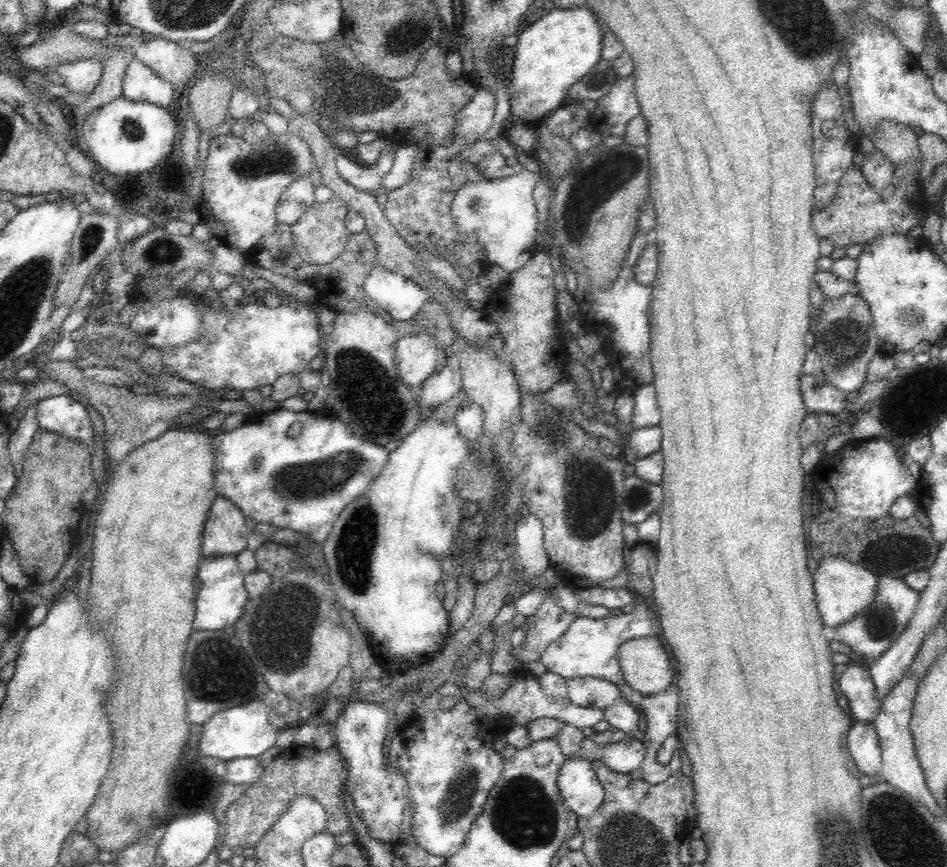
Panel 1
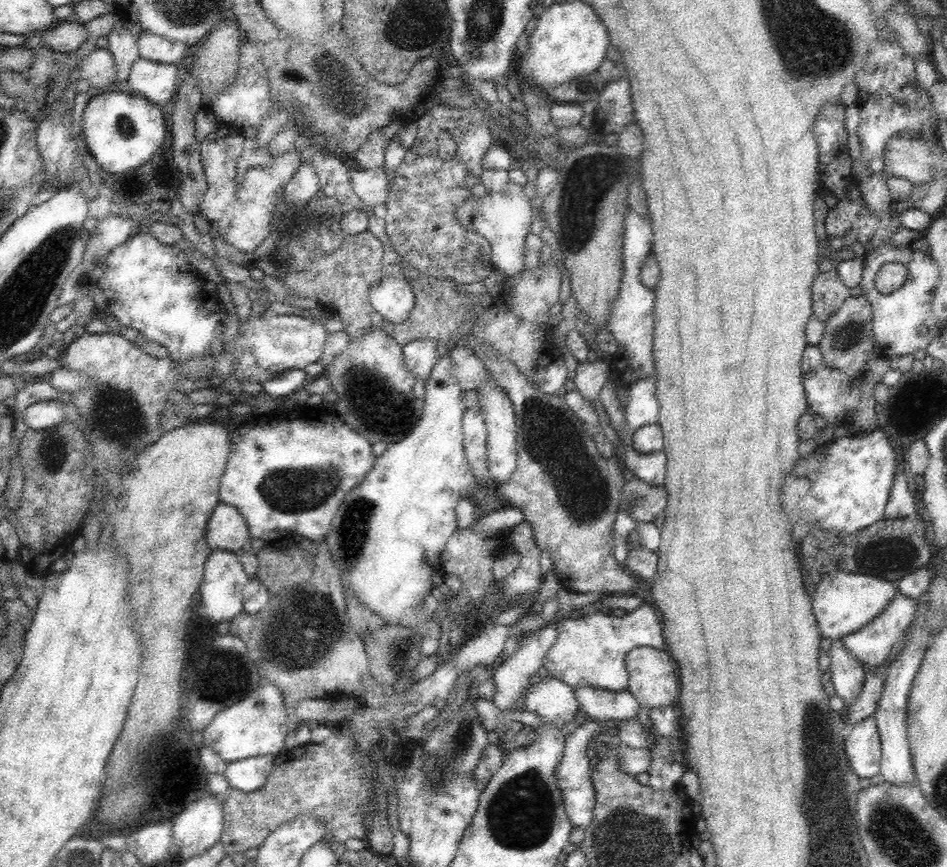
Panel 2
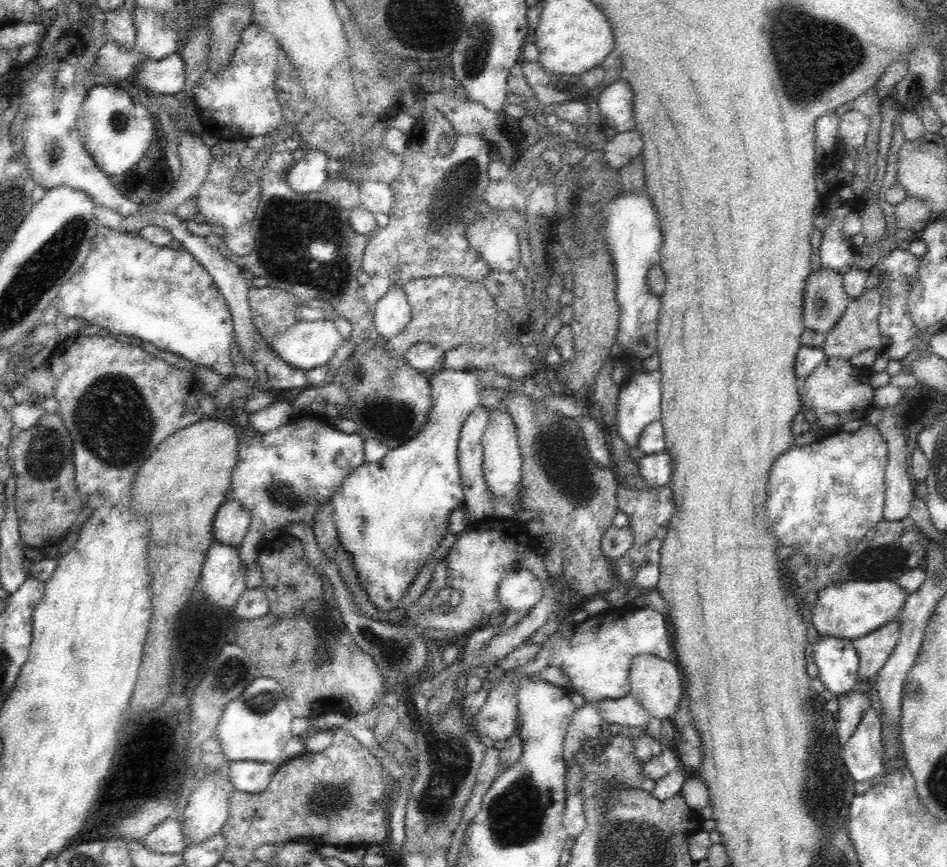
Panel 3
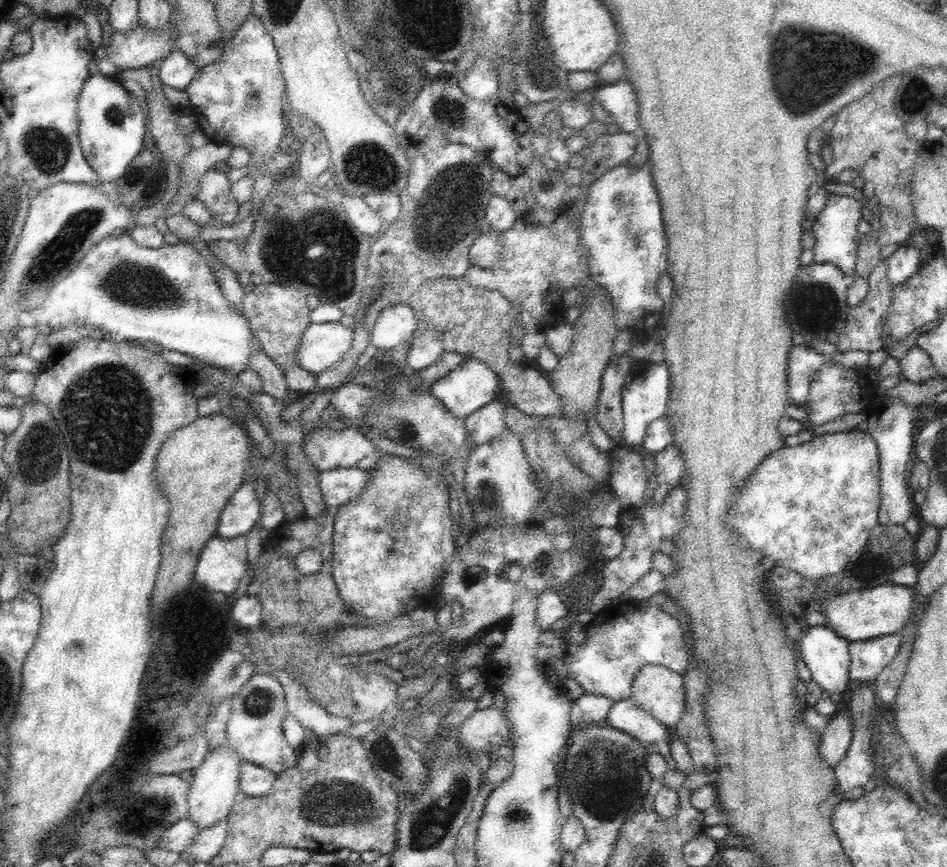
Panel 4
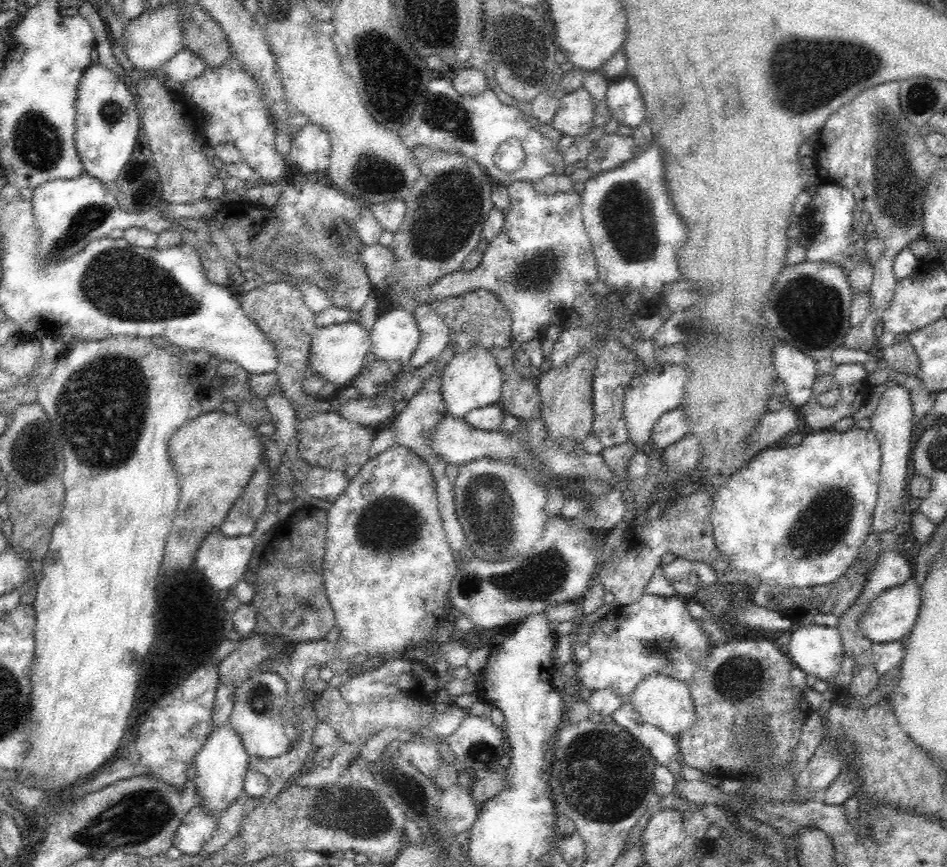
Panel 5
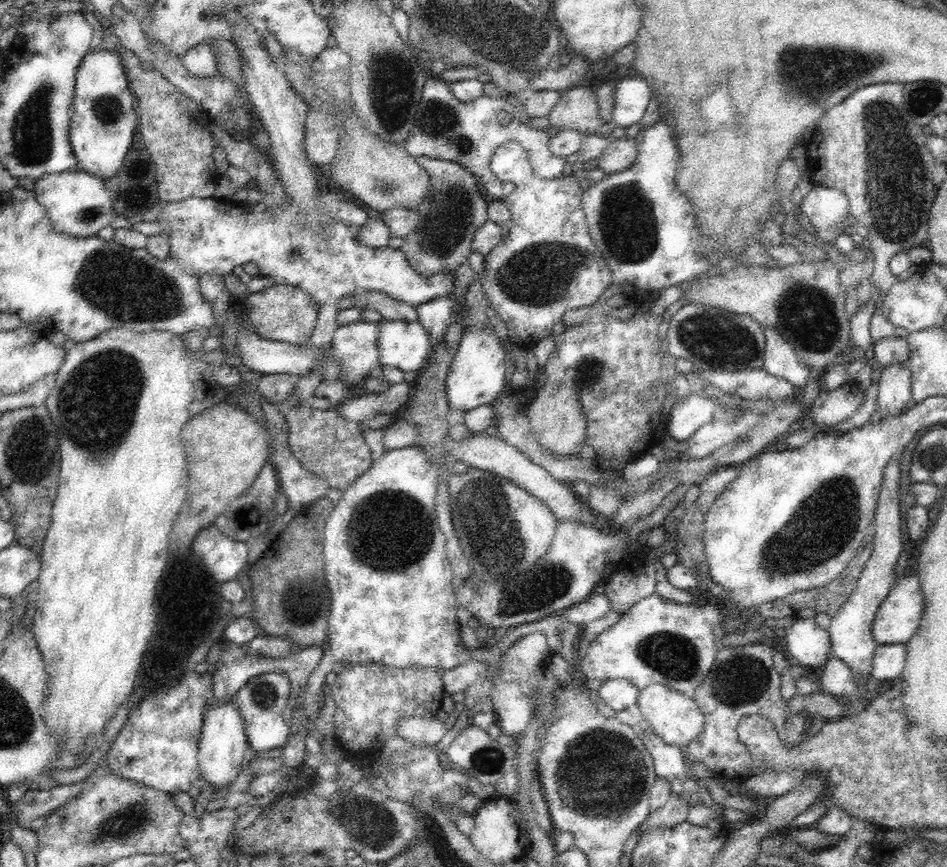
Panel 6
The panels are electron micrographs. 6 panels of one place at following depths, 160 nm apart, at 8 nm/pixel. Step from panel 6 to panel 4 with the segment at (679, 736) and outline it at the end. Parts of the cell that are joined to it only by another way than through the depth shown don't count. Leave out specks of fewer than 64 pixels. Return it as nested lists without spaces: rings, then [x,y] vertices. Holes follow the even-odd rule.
[[[646,664],[636,672],[629,697],[666,727],[679,722],[684,696],[683,675],[661,664]]]

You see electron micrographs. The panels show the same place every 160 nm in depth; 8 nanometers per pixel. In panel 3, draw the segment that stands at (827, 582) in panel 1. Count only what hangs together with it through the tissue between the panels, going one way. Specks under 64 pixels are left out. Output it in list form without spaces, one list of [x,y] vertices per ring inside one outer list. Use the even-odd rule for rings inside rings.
[[[848,580],[832,584],[817,594],[812,616],[814,628],[820,635],[848,640],[860,638],[896,619],[907,595],[900,583],[892,580]]]

